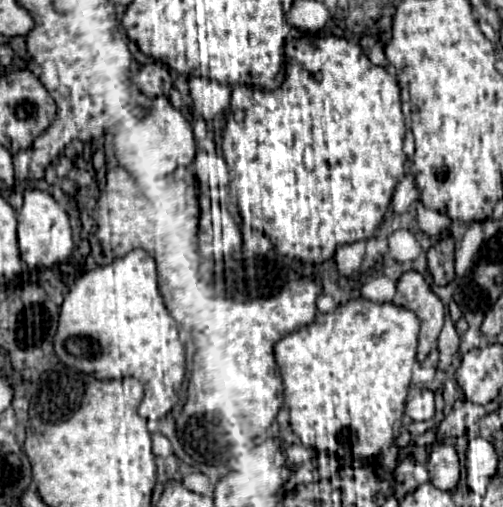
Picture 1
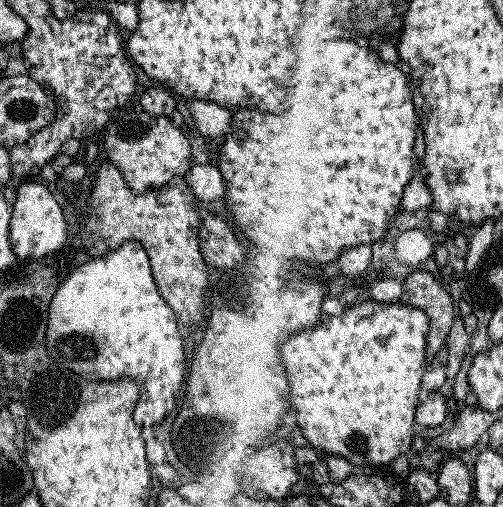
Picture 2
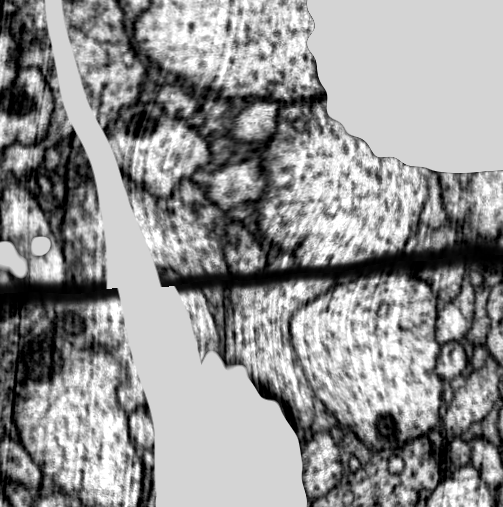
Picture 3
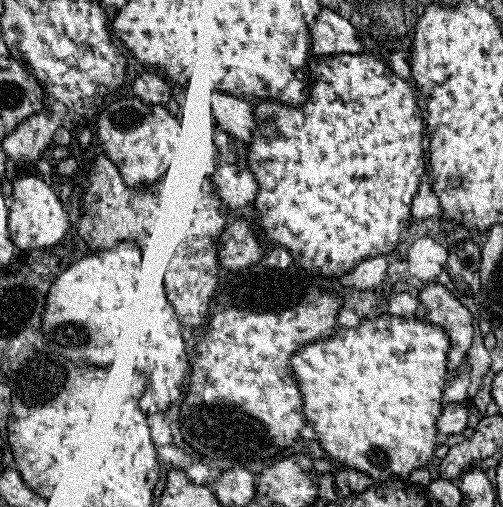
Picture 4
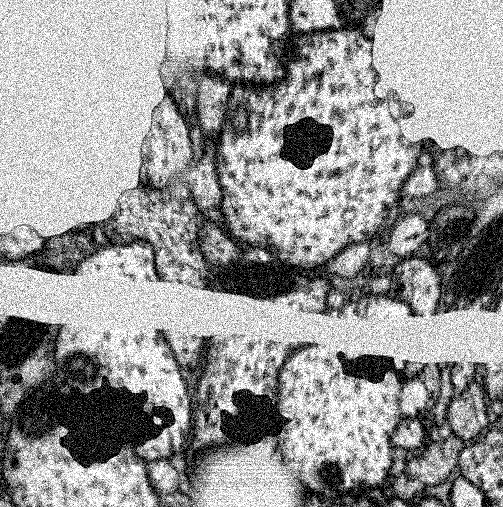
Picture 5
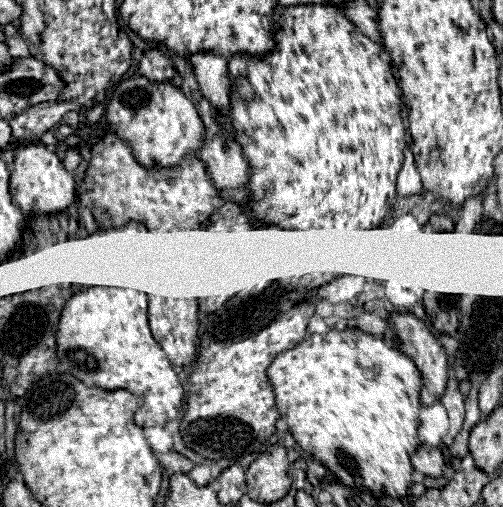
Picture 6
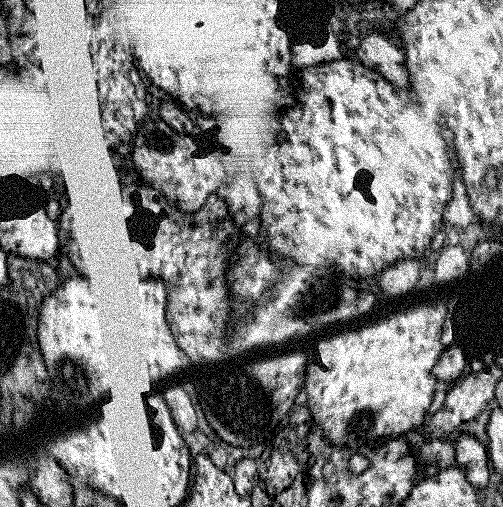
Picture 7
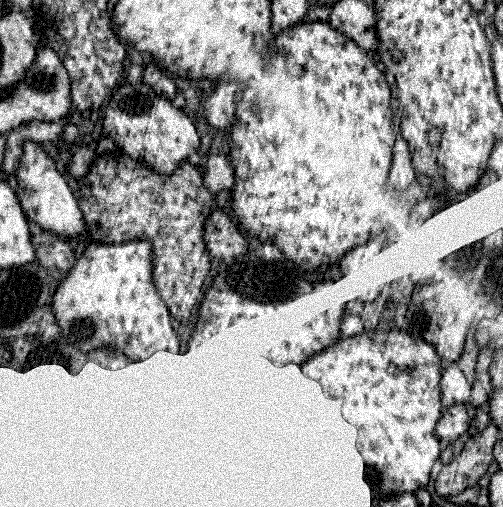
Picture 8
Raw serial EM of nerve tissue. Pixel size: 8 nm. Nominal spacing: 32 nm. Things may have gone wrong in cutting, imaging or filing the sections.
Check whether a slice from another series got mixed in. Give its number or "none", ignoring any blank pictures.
none

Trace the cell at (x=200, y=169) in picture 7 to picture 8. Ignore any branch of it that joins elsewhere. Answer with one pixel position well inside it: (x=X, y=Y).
(x=156, y=133)

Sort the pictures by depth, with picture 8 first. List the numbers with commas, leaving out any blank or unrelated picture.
8, 3, 7, 5, 6, 4, 2, 1

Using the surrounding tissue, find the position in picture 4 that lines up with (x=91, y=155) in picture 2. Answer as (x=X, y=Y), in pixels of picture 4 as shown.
(x=84, y=146)

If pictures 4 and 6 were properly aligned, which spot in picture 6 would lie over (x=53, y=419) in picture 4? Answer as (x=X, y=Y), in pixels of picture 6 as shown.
(x=61, y=435)

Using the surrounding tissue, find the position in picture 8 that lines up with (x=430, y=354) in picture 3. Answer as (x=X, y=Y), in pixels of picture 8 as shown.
(x=431, y=417)

